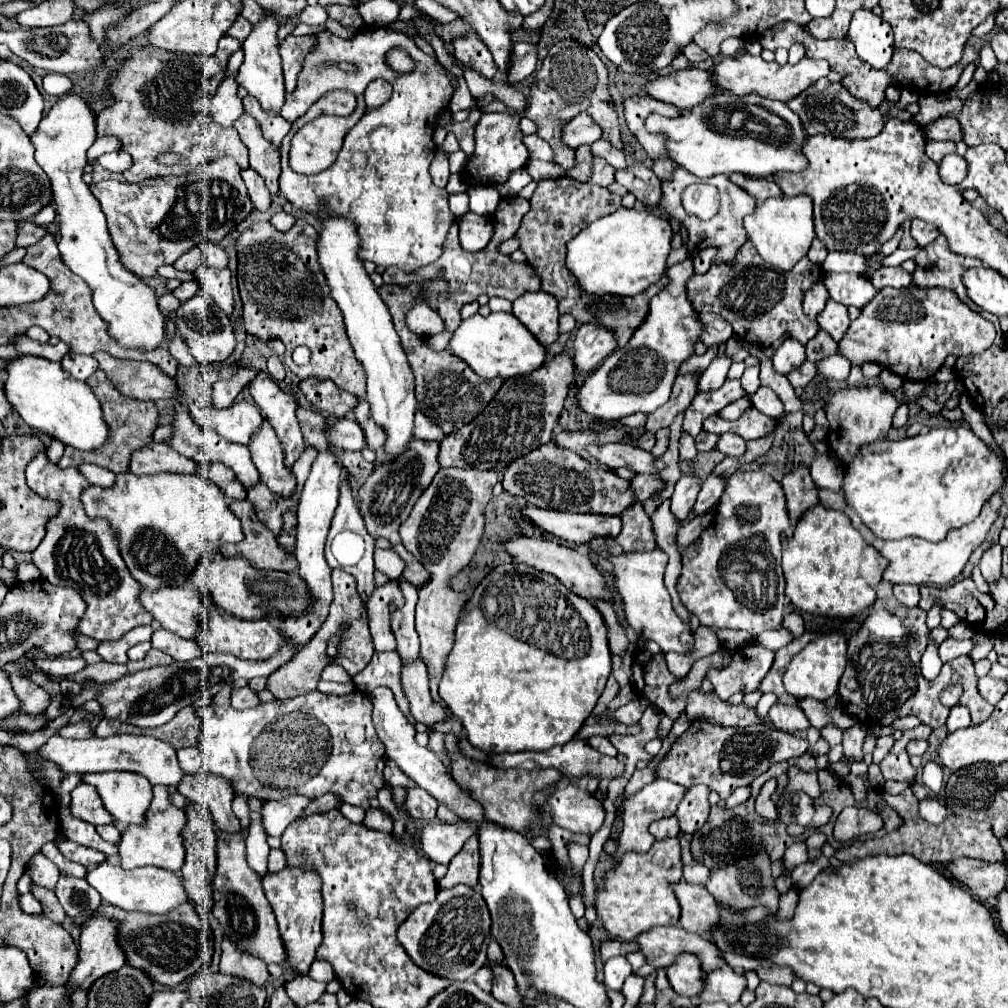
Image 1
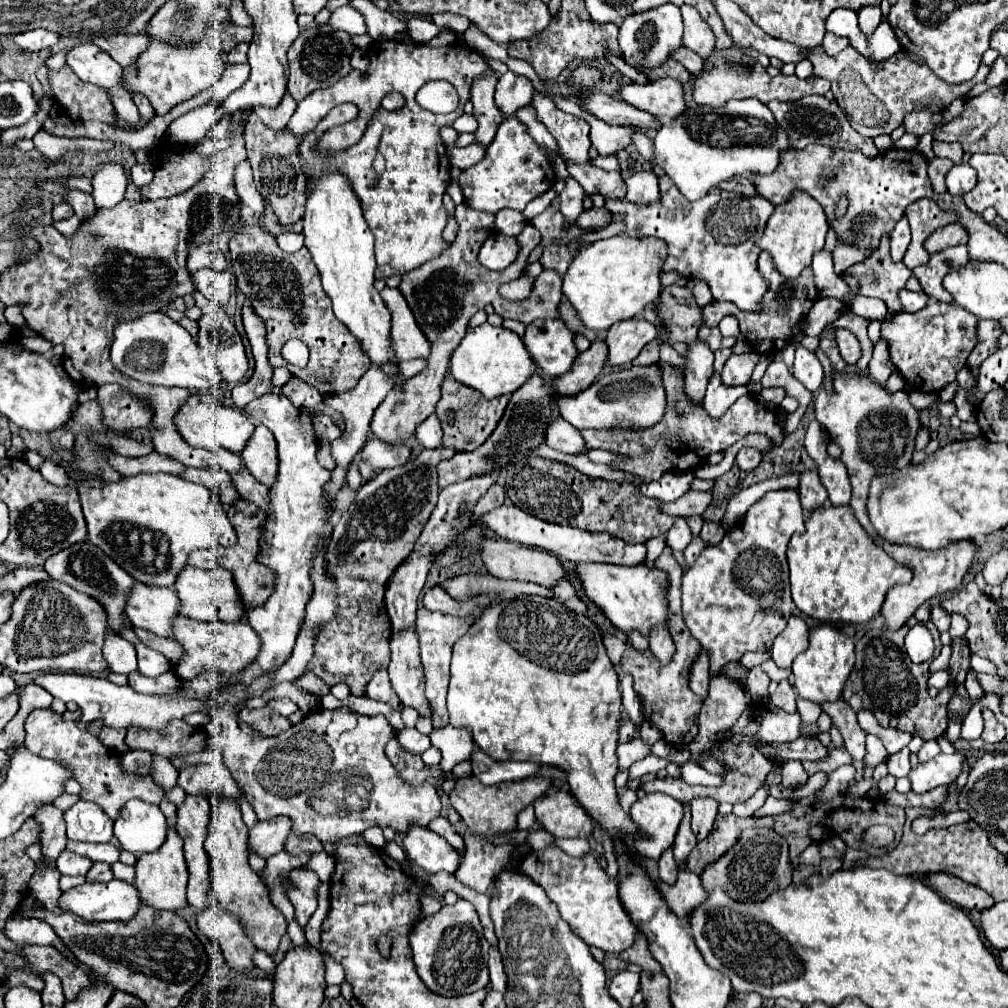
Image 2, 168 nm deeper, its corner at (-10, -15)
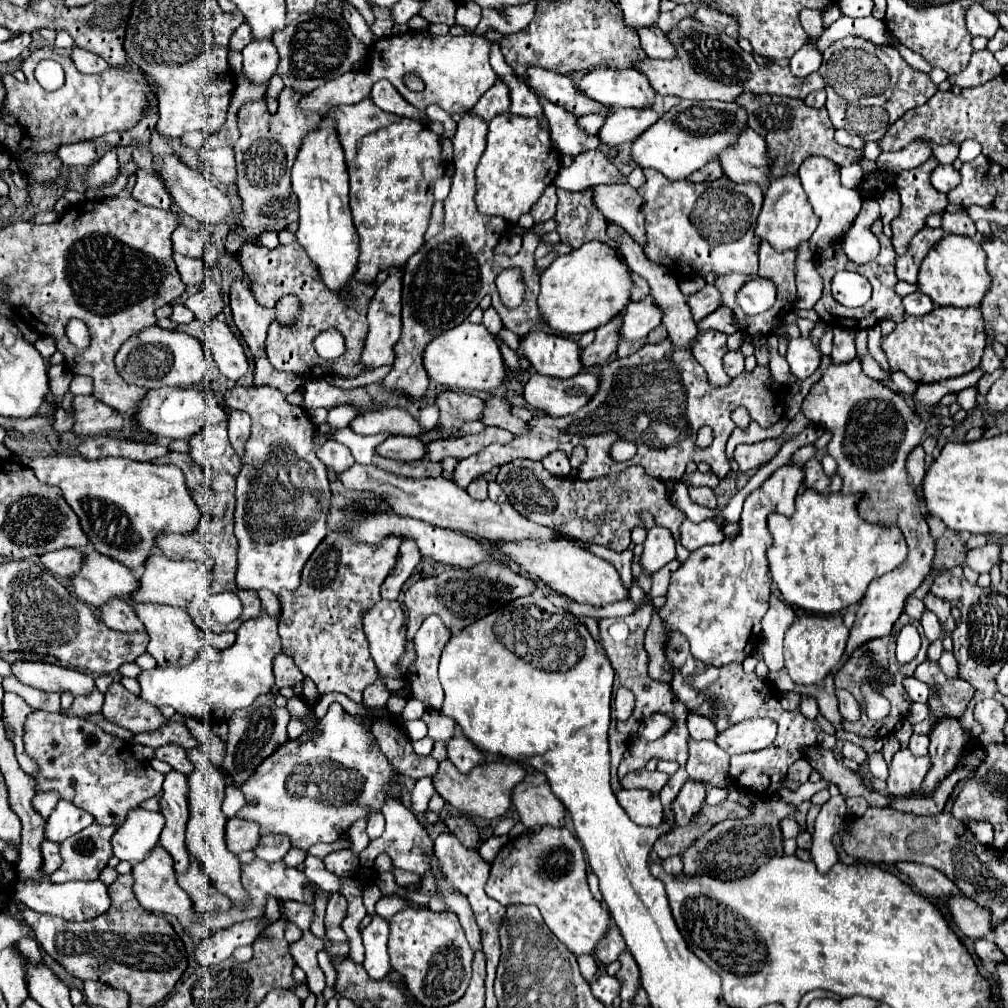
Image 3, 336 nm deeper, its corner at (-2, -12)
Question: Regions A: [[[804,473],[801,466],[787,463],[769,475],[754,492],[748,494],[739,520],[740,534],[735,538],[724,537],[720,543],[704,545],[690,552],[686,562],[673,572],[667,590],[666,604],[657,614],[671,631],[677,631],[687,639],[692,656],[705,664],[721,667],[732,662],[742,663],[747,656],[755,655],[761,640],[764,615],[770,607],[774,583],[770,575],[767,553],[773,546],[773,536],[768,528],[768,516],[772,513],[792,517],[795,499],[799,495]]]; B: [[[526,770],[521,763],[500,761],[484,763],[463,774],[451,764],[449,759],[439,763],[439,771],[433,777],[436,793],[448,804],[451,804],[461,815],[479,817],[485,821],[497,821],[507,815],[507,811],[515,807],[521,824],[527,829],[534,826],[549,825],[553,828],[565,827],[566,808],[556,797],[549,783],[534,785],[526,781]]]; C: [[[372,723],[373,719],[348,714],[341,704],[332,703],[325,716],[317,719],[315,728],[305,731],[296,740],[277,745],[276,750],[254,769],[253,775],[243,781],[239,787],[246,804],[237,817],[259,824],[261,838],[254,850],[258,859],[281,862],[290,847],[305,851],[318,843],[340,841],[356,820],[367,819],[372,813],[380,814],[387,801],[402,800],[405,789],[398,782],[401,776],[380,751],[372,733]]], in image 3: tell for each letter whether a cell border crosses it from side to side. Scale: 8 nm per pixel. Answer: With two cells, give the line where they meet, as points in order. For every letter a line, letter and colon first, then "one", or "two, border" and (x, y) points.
A: one
B: two, border (525, 780), (521, 781), (511, 791), (512, 804)
C: two, border (261, 835), (271, 833), (285, 835), (289, 839), (291, 846)

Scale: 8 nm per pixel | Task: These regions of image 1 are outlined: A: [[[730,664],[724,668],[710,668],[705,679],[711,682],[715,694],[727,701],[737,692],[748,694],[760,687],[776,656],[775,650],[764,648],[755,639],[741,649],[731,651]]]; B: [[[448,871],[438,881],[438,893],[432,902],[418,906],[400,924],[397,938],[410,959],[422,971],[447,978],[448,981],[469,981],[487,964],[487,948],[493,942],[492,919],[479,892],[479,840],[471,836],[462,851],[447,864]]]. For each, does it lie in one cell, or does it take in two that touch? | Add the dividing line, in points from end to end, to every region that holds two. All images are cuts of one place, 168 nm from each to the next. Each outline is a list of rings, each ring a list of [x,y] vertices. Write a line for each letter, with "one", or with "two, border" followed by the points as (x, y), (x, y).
A: one
B: two, border (477, 888), (470, 887), (465, 883), (457, 883), (452, 887), (439, 889)

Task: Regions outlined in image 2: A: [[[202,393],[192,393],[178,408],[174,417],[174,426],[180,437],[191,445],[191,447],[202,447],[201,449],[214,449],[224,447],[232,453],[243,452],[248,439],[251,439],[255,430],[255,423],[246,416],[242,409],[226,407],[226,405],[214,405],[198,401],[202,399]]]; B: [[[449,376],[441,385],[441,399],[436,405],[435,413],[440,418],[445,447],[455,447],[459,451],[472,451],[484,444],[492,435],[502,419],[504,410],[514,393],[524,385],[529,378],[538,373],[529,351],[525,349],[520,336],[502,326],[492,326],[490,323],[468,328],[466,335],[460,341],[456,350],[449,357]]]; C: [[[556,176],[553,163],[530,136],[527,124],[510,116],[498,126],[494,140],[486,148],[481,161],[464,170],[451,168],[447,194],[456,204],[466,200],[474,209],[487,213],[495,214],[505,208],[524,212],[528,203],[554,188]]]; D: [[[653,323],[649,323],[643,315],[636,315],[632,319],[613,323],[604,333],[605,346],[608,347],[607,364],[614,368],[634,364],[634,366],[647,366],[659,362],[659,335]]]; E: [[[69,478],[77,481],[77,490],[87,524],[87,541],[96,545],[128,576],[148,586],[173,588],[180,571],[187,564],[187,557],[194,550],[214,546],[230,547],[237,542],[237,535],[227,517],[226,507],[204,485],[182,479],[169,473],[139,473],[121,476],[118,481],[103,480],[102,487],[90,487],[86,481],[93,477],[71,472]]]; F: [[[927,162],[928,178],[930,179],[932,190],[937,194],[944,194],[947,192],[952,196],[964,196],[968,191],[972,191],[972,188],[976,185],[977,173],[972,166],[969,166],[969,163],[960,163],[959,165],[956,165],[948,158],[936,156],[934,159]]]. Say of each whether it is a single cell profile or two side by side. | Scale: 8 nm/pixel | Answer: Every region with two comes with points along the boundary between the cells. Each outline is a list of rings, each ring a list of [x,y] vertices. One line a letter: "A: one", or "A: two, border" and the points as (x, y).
A: one
B: two, border (449, 376), (477, 390), (486, 398), (500, 395), (510, 396)
C: two, border (461, 170), (457, 177), (457, 184), (465, 199)
D: two, border (657, 339), (655, 338), (648, 342), (632, 362)
E: one
F: two, border (955, 164), (945, 174), (944, 181), (947, 191)

